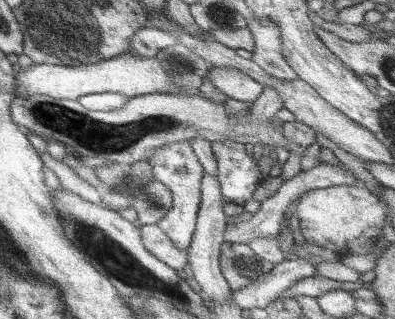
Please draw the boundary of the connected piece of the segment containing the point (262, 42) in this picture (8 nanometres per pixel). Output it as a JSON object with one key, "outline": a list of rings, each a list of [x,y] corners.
{"outline":[[[250,17],[246,21],[246,29],[254,39],[252,61],[274,79],[294,81],[296,79],[294,69],[280,57],[280,41],[274,25],[268,21],[256,21]]]}

